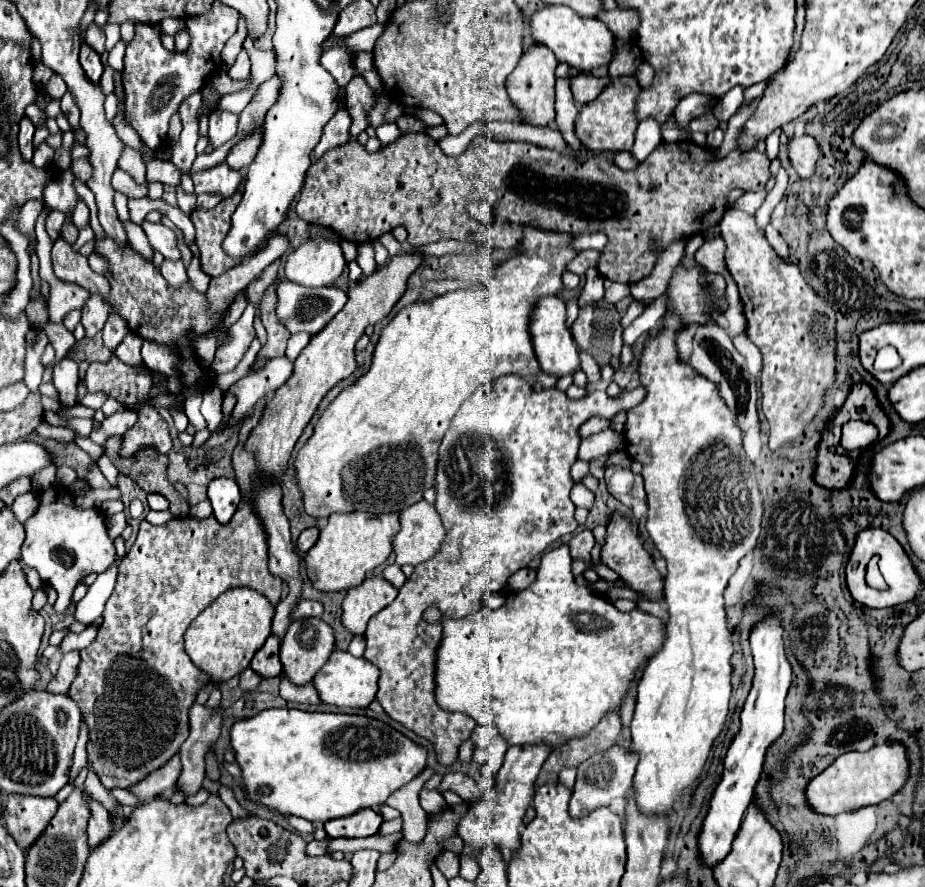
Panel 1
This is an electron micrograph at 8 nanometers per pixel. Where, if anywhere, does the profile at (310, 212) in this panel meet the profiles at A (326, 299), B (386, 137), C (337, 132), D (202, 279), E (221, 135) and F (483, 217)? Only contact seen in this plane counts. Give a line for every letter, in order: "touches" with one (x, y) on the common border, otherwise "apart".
A: apart
B: touches (393, 141)
C: touches (332, 149)
D: apart
E: apart
F: touches (474, 218)

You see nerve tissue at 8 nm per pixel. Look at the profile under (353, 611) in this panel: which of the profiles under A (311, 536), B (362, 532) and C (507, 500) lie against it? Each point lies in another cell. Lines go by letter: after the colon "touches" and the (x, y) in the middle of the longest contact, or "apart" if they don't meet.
A: apart
B: touches (360, 584)
C: touches (379, 611)

